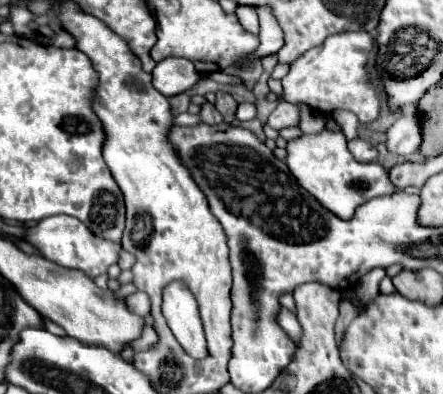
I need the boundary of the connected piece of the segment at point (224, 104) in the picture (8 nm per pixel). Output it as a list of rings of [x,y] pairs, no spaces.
[[[219,91],[217,93],[217,101],[215,101],[215,107],[221,111],[221,115],[225,117],[225,123],[233,123],[235,121],[235,111],[237,111],[237,101],[229,95],[229,93],[223,93]]]

